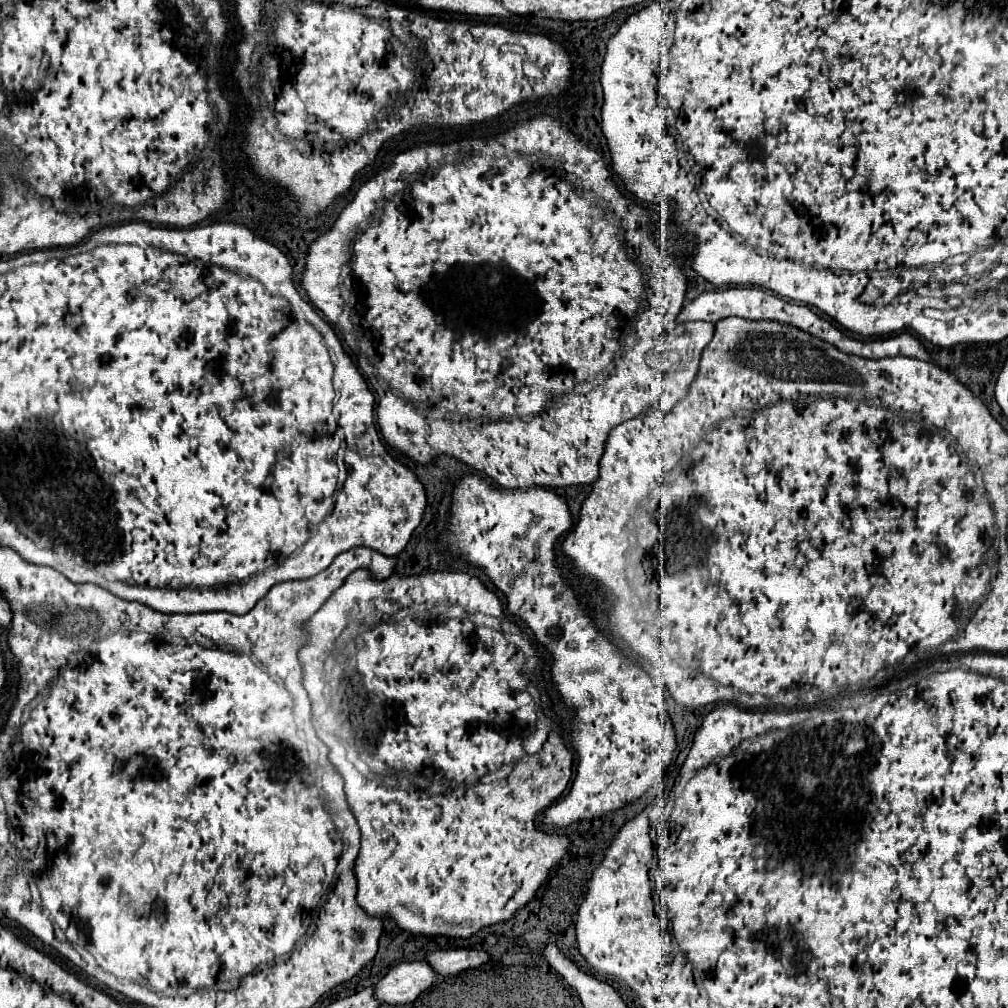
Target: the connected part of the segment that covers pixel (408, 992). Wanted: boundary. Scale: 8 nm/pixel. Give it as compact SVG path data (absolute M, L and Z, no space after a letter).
M425 961L397 963L377 985L373 985L373 995L381 1003L405 1005L429 989L435 977L435 971Z

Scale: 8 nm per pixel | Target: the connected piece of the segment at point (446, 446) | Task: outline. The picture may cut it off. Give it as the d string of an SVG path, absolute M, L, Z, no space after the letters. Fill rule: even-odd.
M547 115L535 117L533 121L517 125L509 133L501 135L499 143L503 145L507 153L521 153L525 157L509 155L503 159L493 159L493 157L483 157L479 153L471 153L471 155L463 155L461 159L455 159L455 157L447 159L447 145L435 142L420 143L409 151L399 153L393 159L393 165L389 169L377 173L365 185L361 185L361 189L355 193L355 199L343 209L343 213L339 215L331 231L327 231L323 237L311 243L305 273L303 273L303 287L309 299L313 301L313 305L335 325L336 330L340 331L341 328L344 342L358 359L358 368L364 376L366 373L370 386L373 385L373 389L379 393L377 423L379 427L383 425L381 431L385 435L385 441L391 447L395 445L395 449L399 449L401 453L405 453L407 457L419 463L433 461L439 453L447 453L467 463L469 467L485 473L497 485L505 489L567 487L567 485L593 483L599 477L599 461L603 455L607 433L615 425L645 415L653 407L653 403L659 403L663 397L669 399L669 409L675 407L683 397L687 397L689 385L693 383L699 371L701 353L711 341L715 327L703 321L677 325L675 319L681 311L685 289L687 289L687 281L685 281L683 271L679 269L679 261L671 255L664 256L662 253L666 251L666 248L657 246L652 235L647 235L652 234L647 226L655 225L654 219L657 217L653 216L652 211L639 207L635 200L623 198L626 196L611 181L611 173L607 171L607 165L603 163L597 151L587 147L583 141L579 141L579 137L573 135L561 121ZM627 323L631 325L637 323L635 325L637 343L633 345L633 349L625 353L625 337L629 337Z

